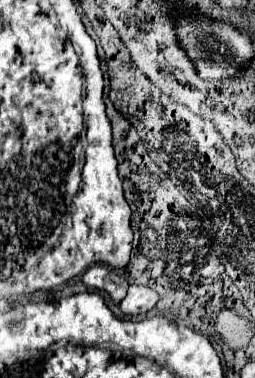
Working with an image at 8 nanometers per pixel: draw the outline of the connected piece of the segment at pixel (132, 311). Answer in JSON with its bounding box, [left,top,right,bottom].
[119,284,159,316]

